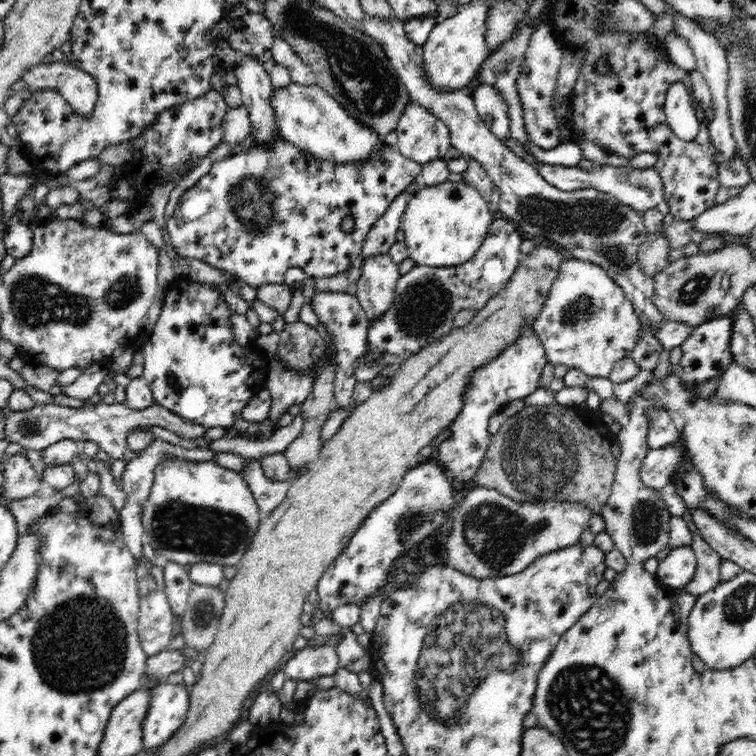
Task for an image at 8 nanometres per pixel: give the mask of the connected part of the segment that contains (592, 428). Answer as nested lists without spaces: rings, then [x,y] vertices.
[[[558,403],[543,407],[539,407],[538,405],[531,407],[526,406],[519,413],[508,417],[496,434],[491,434],[486,456],[484,456],[484,461],[480,464],[480,470],[478,470],[476,476],[474,476],[473,481],[477,487],[485,487],[499,491],[500,494],[512,498],[512,500],[518,503],[536,503],[538,501],[542,502],[548,500],[557,502],[580,502],[594,514],[600,515],[602,508],[604,508],[604,504],[609,500],[617,470],[617,459],[614,458],[611,452],[615,439],[615,427],[597,410],[586,411],[580,406],[565,407]]]

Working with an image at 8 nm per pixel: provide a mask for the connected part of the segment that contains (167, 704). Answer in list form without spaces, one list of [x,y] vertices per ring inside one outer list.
[[[167,681],[150,689],[150,706],[142,727],[143,748],[158,748],[184,726],[190,704],[189,691],[185,685]]]

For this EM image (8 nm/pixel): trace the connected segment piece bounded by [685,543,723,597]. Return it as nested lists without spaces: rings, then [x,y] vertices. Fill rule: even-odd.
[[[698,543],[696,549],[698,553],[696,574],[685,588],[687,593],[698,597],[721,584],[720,564],[723,559],[715,555],[708,544]]]

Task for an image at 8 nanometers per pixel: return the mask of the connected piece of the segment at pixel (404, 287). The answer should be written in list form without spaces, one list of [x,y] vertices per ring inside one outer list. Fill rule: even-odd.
[[[508,219],[492,221],[487,235],[483,246],[480,246],[478,252],[474,254],[474,258],[468,260],[466,264],[438,268],[414,265],[411,271],[398,279],[395,290],[396,298],[394,298],[392,308],[384,316],[368,322],[366,352],[358,358],[358,364],[356,364],[354,372],[357,381],[371,381],[386,366],[392,365],[397,368],[408,357],[414,355],[415,352],[452,330],[454,328],[454,315],[459,310],[480,310],[491,296],[494,296],[500,289],[504,288],[504,285],[512,278],[519,262],[523,258],[520,246],[524,239],[520,232],[516,230],[515,225]]]

